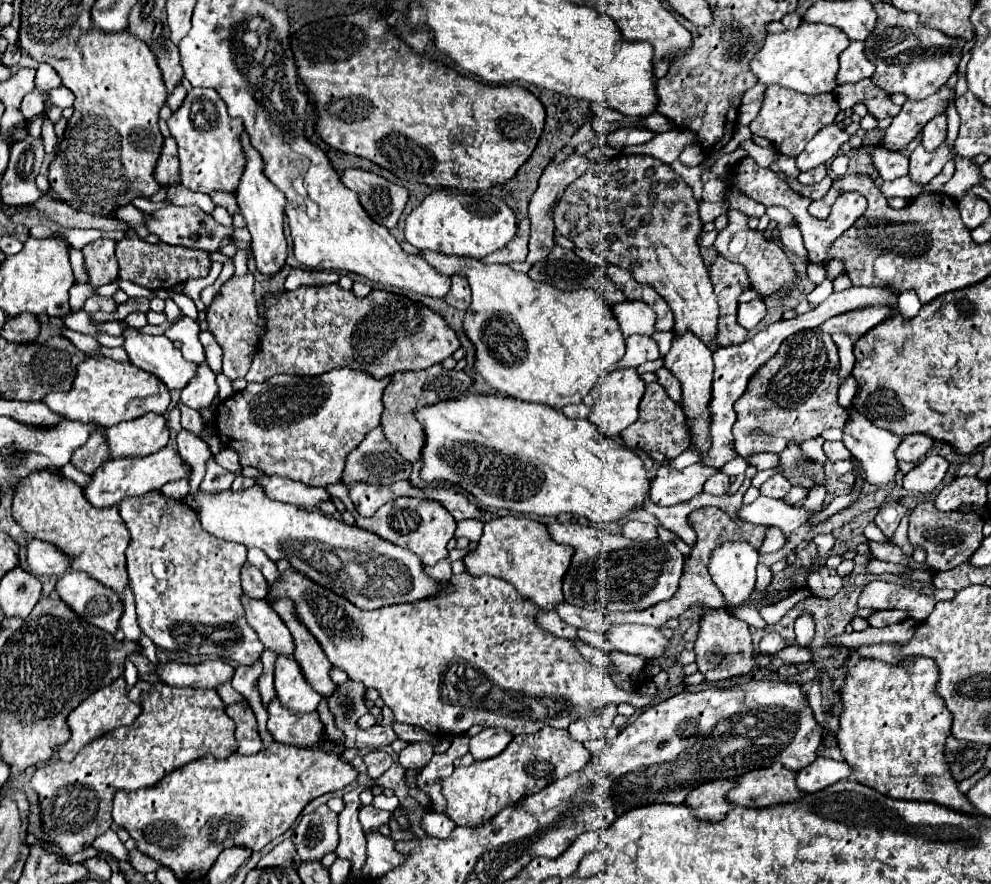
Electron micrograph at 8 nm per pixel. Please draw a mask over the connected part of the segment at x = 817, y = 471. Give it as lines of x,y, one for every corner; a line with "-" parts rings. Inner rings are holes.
798,444
788,446
788,450
784,450
780,454
780,466
786,468
784,476
792,482
792,486
802,486
806,490
810,490
810,486
814,484
814,480
818,480
820,484
824,484
824,470
812,462
808,462
-
812,476
812,478
810,478

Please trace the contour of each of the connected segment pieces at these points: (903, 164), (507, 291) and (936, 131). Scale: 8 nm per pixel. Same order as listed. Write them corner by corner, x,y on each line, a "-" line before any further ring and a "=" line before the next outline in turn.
872,148
870,158
872,158
874,168
882,176
882,180
896,180
896,178
908,174
910,160
902,152
890,152
890,150
884,150
884,148
=
422,250
420,258
444,276
462,274
468,278
472,298
464,316
464,332
476,348
474,370
504,396
552,408
580,404
592,386
612,372
624,356
624,336
620,334
618,322
612,318
610,304
606,304
594,290
562,292
548,284
532,282
526,274
514,272
506,264
484,264
470,256
444,256
440,252
=
938,114
934,116
922,130
922,144
928,150
936,150
936,146
940,146
946,140
946,114

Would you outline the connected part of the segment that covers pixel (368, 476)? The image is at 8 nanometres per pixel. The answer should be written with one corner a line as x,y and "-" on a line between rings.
380,428
370,430
364,440
346,456
346,468
342,472
342,484
394,484
410,476
412,464
408,464
386,442

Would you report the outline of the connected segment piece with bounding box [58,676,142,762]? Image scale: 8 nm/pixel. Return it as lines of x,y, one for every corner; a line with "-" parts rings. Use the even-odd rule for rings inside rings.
120,676
116,682
112,682
112,686
106,686
106,688
100,688
96,694
92,694
90,698
86,698
76,710
70,712
70,740
58,748
58,756
60,760
64,762
70,762
86,744
102,738
104,734
112,732
114,728
120,728
120,726
130,726
142,712
142,708
138,704
134,704
128,696
128,686
124,682
124,678

